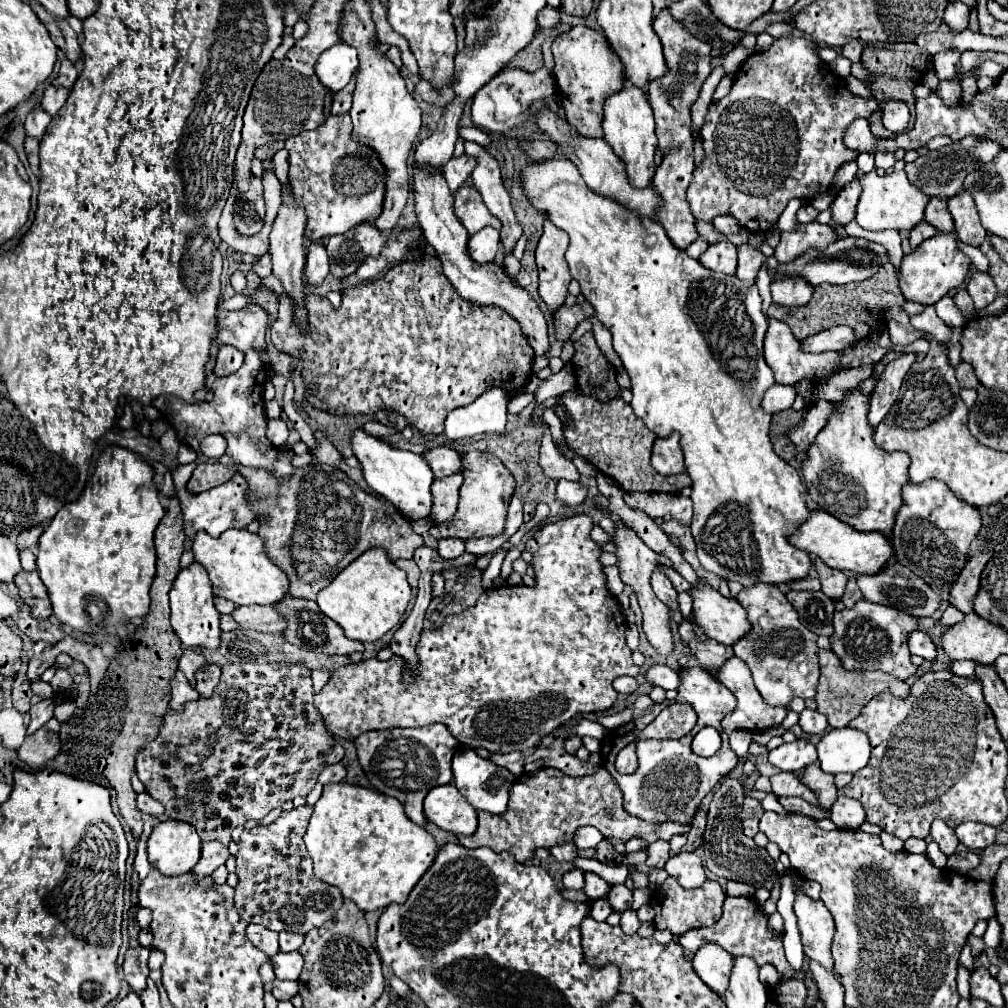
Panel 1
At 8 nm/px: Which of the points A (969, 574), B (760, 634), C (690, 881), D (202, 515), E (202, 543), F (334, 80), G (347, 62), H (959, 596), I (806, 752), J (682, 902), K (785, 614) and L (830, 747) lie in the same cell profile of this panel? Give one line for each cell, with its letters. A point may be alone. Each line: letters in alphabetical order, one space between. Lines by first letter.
A H
B K
C
D
E
F G
I
J
L

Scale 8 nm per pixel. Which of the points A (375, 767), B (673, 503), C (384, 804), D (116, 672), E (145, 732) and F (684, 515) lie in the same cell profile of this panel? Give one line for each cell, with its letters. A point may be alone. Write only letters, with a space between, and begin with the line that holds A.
A
B F
C
D E

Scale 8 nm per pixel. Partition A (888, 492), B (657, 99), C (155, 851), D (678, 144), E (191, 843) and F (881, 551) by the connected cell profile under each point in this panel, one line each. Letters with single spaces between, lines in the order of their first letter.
A
B D
C E
F

